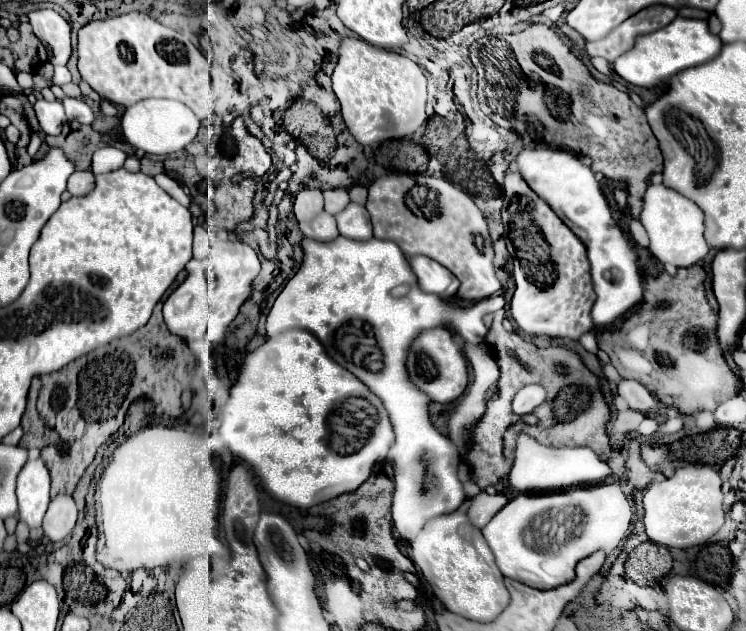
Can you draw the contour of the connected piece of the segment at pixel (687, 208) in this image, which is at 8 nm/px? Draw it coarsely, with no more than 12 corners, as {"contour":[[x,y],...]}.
{"contour":[[649,184],[639,214],[651,254],[677,268],[705,258],[701,208]]}

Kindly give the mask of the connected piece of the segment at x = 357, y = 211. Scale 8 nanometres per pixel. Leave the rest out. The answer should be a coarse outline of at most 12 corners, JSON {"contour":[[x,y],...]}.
{"contour":[[351,202],[335,218],[343,236],[371,240],[365,206]]}

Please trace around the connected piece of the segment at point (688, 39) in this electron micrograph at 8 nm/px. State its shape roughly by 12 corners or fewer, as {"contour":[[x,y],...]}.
{"contour":[[677,16],[613,62],[633,86],[713,60],[719,36]]}

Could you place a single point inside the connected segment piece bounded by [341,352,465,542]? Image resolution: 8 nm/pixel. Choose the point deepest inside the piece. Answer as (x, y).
(426, 483)

